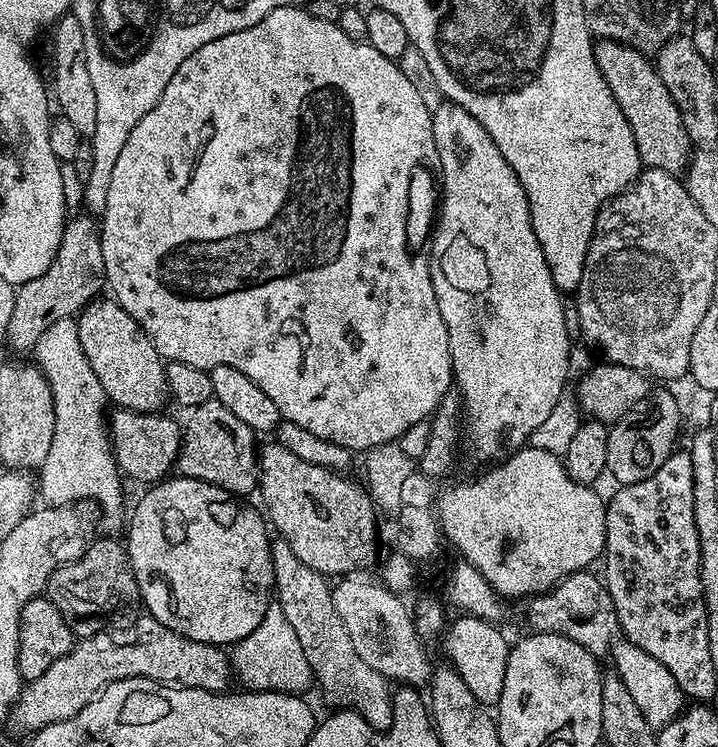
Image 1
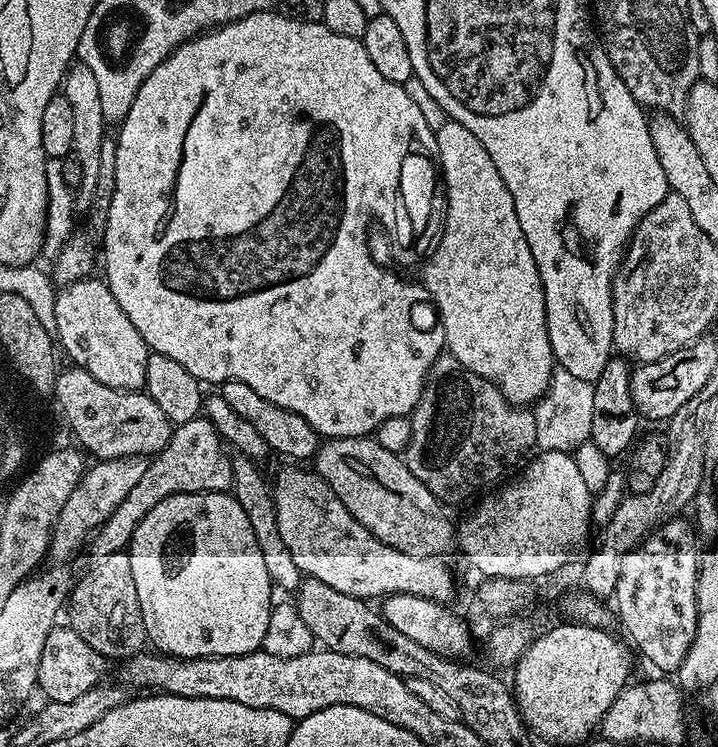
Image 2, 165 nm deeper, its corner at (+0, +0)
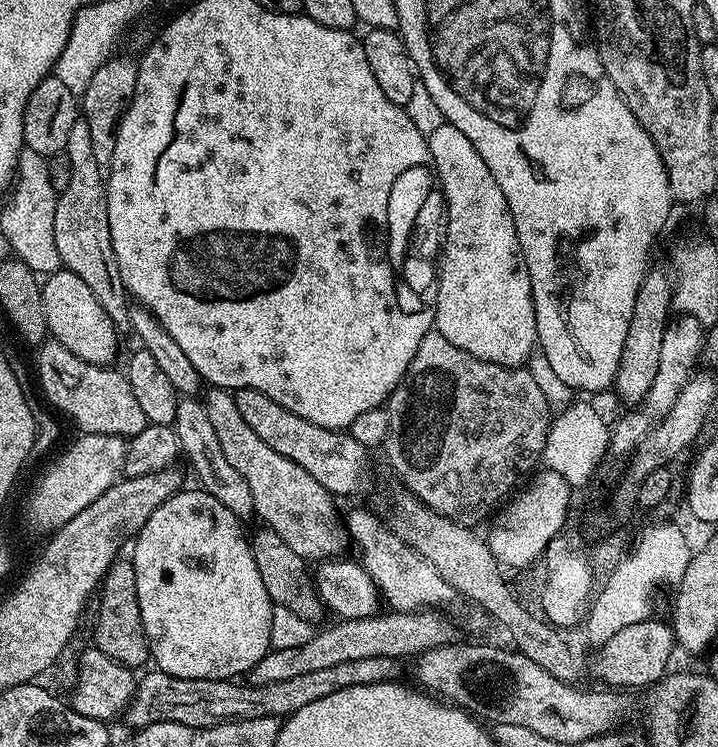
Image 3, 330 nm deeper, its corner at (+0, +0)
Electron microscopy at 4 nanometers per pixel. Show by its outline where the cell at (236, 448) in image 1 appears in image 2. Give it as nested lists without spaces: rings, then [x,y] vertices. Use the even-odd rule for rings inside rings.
[[[197,418],[177,424],[172,429],[170,442],[148,460],[146,474],[130,489],[130,494],[122,498],[122,506],[106,518],[106,522],[96,531],[90,548],[96,551],[97,557],[111,552],[123,552],[132,543],[134,530],[138,530],[138,522],[150,514],[158,502],[170,498],[174,494],[187,492],[228,492],[232,487],[232,462],[226,445],[216,433],[216,427],[206,418]]]

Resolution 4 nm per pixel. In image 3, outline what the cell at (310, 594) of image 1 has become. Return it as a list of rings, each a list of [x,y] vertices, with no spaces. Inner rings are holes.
[[[181,398],[178,402],[178,414],[174,425],[176,437],[180,439],[180,450],[183,459],[192,463],[196,476],[200,479],[199,487],[210,493],[226,510],[230,510],[242,522],[248,522],[254,516],[254,497],[250,495],[250,486],[246,486],[246,478],[230,466],[226,454],[222,454],[222,442],[214,434],[214,426],[210,423],[210,414],[206,414],[203,403],[196,398]]]

